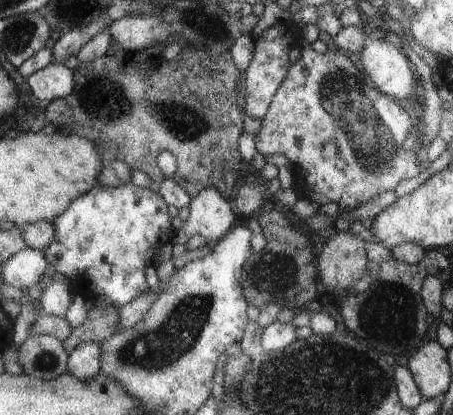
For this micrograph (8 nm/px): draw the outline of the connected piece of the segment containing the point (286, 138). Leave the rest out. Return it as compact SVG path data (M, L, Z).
M299 48L300 57L291 64L286 71L282 83L279 83L276 93L270 100L270 105L266 113L260 118L260 127L254 134L254 147L256 153L265 158L272 153L280 153L288 160L288 165L292 167L295 174L293 191L308 201L321 206L325 203L337 203L339 209L344 212L352 211L356 206L372 199L382 191L400 191L411 185L412 179L419 179L423 176L419 163L415 163L415 155L380 155L380 157L366 157L362 153L354 153L350 145L352 135L350 135L350 125L354 123L372 123L374 135L386 135L390 141L390 151L407 137L408 133L413 133L409 115L396 100L375 91L374 87L368 87L364 81L364 76L352 64L352 62L338 50L326 50L325 53L317 53L312 48Z

